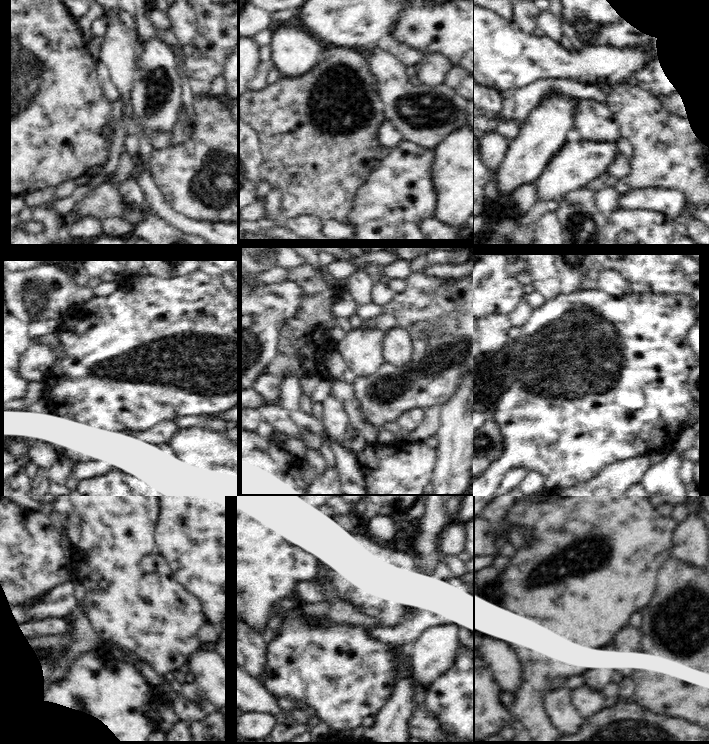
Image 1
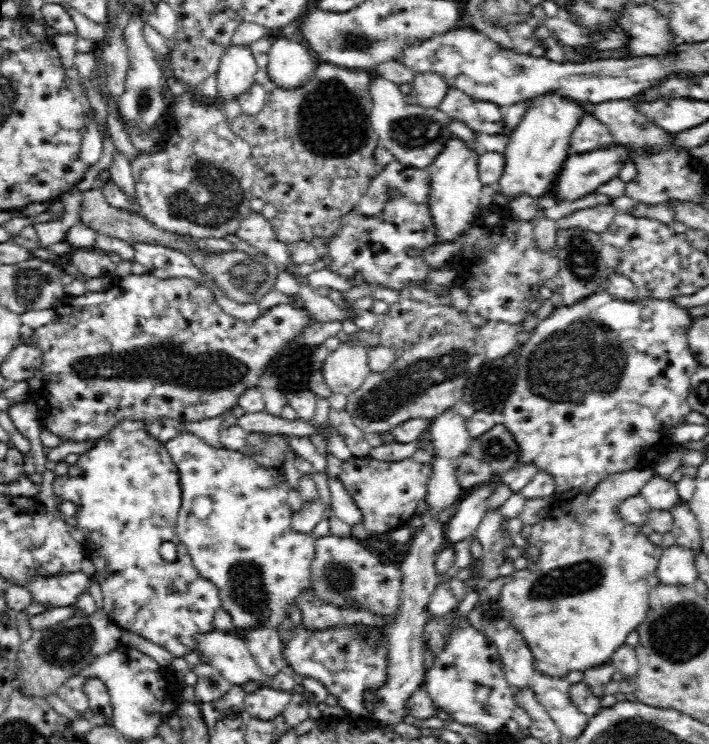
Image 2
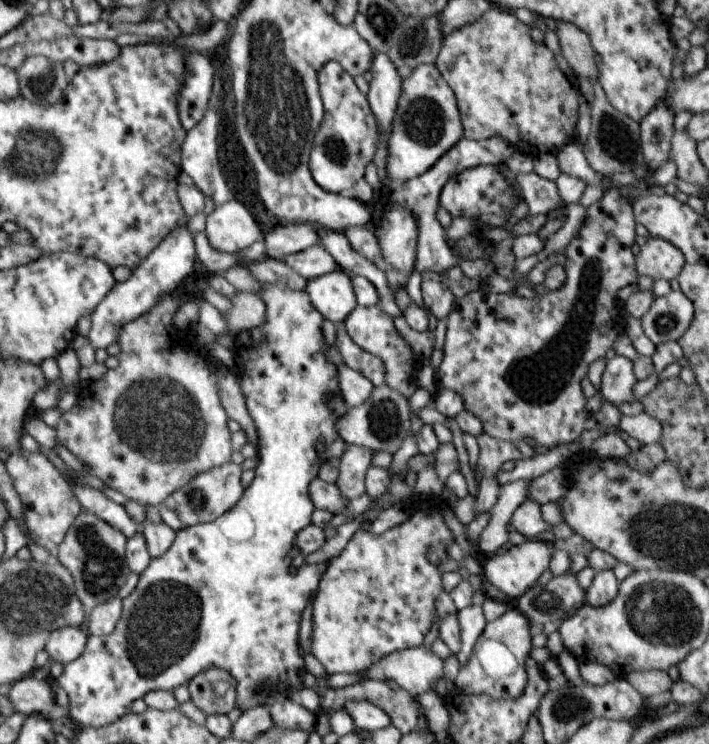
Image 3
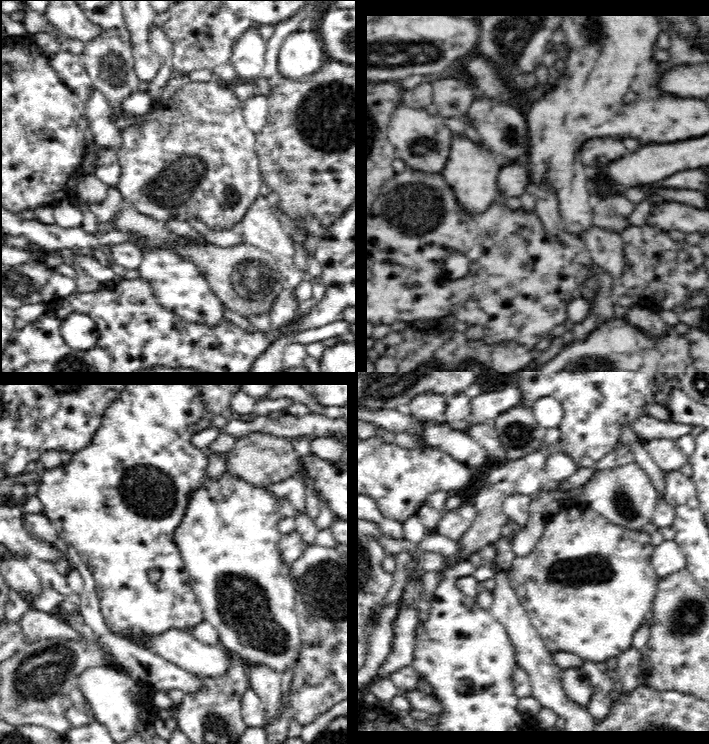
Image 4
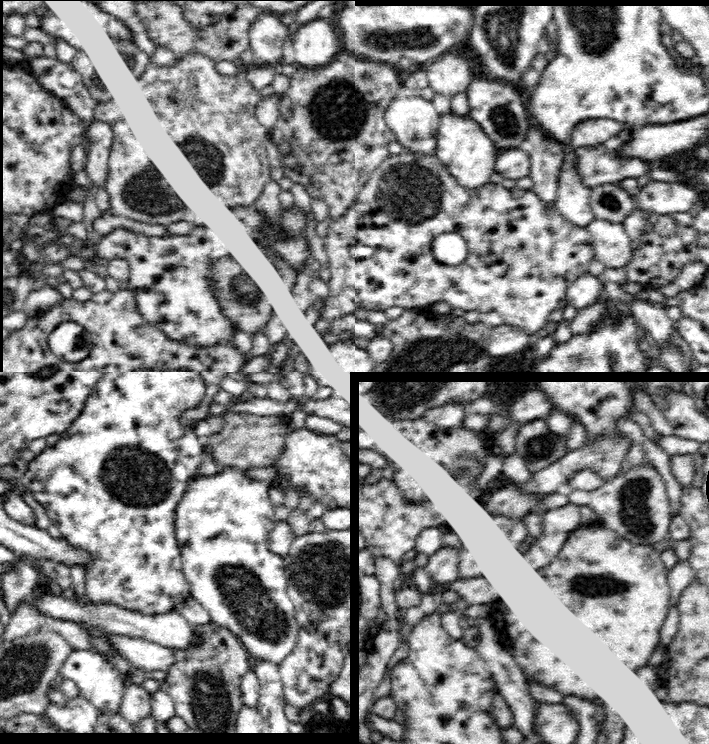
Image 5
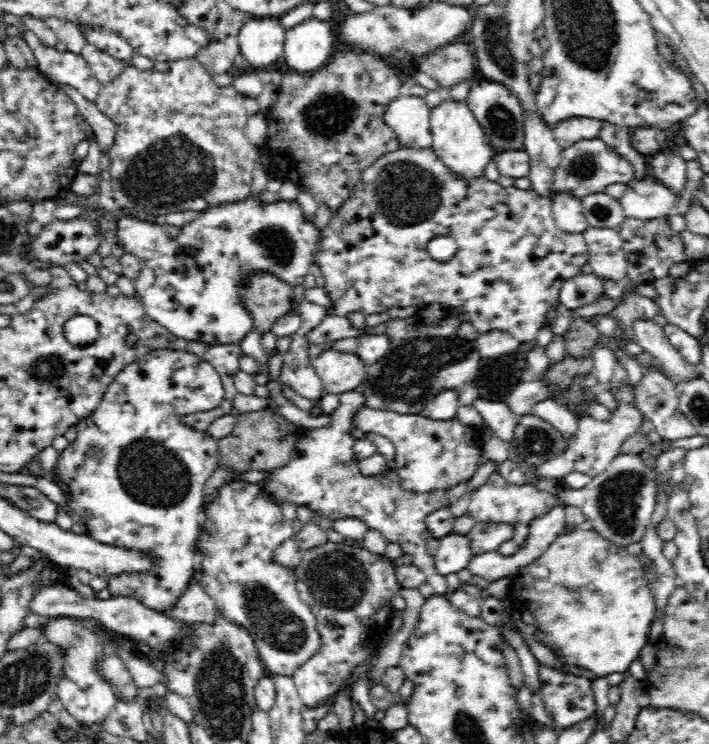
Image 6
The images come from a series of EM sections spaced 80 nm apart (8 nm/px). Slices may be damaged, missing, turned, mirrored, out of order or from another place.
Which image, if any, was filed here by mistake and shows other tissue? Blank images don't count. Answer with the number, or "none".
3

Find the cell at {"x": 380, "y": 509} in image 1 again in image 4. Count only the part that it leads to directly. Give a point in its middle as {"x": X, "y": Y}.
{"x": 399, "y": 479}

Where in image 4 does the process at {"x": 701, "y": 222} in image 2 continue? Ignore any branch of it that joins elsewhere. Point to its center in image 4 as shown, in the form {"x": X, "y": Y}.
{"x": 675, "y": 216}

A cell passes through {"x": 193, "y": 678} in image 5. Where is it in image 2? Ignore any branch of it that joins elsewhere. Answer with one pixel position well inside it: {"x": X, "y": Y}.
{"x": 226, "y": 719}

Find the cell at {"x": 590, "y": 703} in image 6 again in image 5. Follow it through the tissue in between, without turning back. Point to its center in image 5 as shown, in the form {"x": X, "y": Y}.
{"x": 559, "y": 728}

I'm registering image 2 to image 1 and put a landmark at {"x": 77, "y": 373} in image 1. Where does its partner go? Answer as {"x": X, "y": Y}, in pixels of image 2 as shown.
{"x": 70, "y": 369}

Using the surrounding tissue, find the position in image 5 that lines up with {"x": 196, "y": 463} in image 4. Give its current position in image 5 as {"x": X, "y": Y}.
{"x": 188, "y": 448}

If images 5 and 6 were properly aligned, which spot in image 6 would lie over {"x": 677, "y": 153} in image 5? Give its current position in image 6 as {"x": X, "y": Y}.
{"x": 667, "y": 156}

